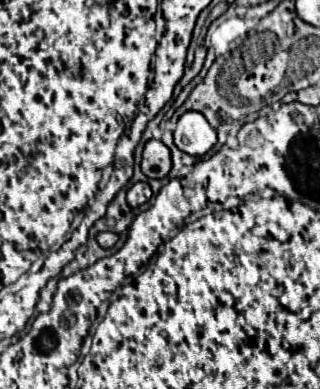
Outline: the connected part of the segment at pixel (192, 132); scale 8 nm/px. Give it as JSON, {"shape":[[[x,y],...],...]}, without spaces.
{"shape":[[[188,111],[178,119],[174,129],[174,143],[180,151],[192,157],[202,157],[216,143],[216,131],[202,113]]]}

